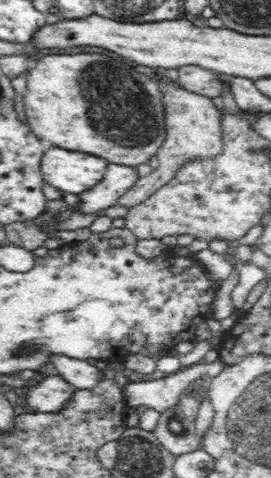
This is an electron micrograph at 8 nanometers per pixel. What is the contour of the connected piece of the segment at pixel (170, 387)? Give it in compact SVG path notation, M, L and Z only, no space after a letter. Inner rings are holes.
M220 358L212 363L198 362L177 373L151 381L127 382L122 387L122 398L131 410L145 405L149 410L163 414L180 401L183 391L203 374L217 376L226 366Z

